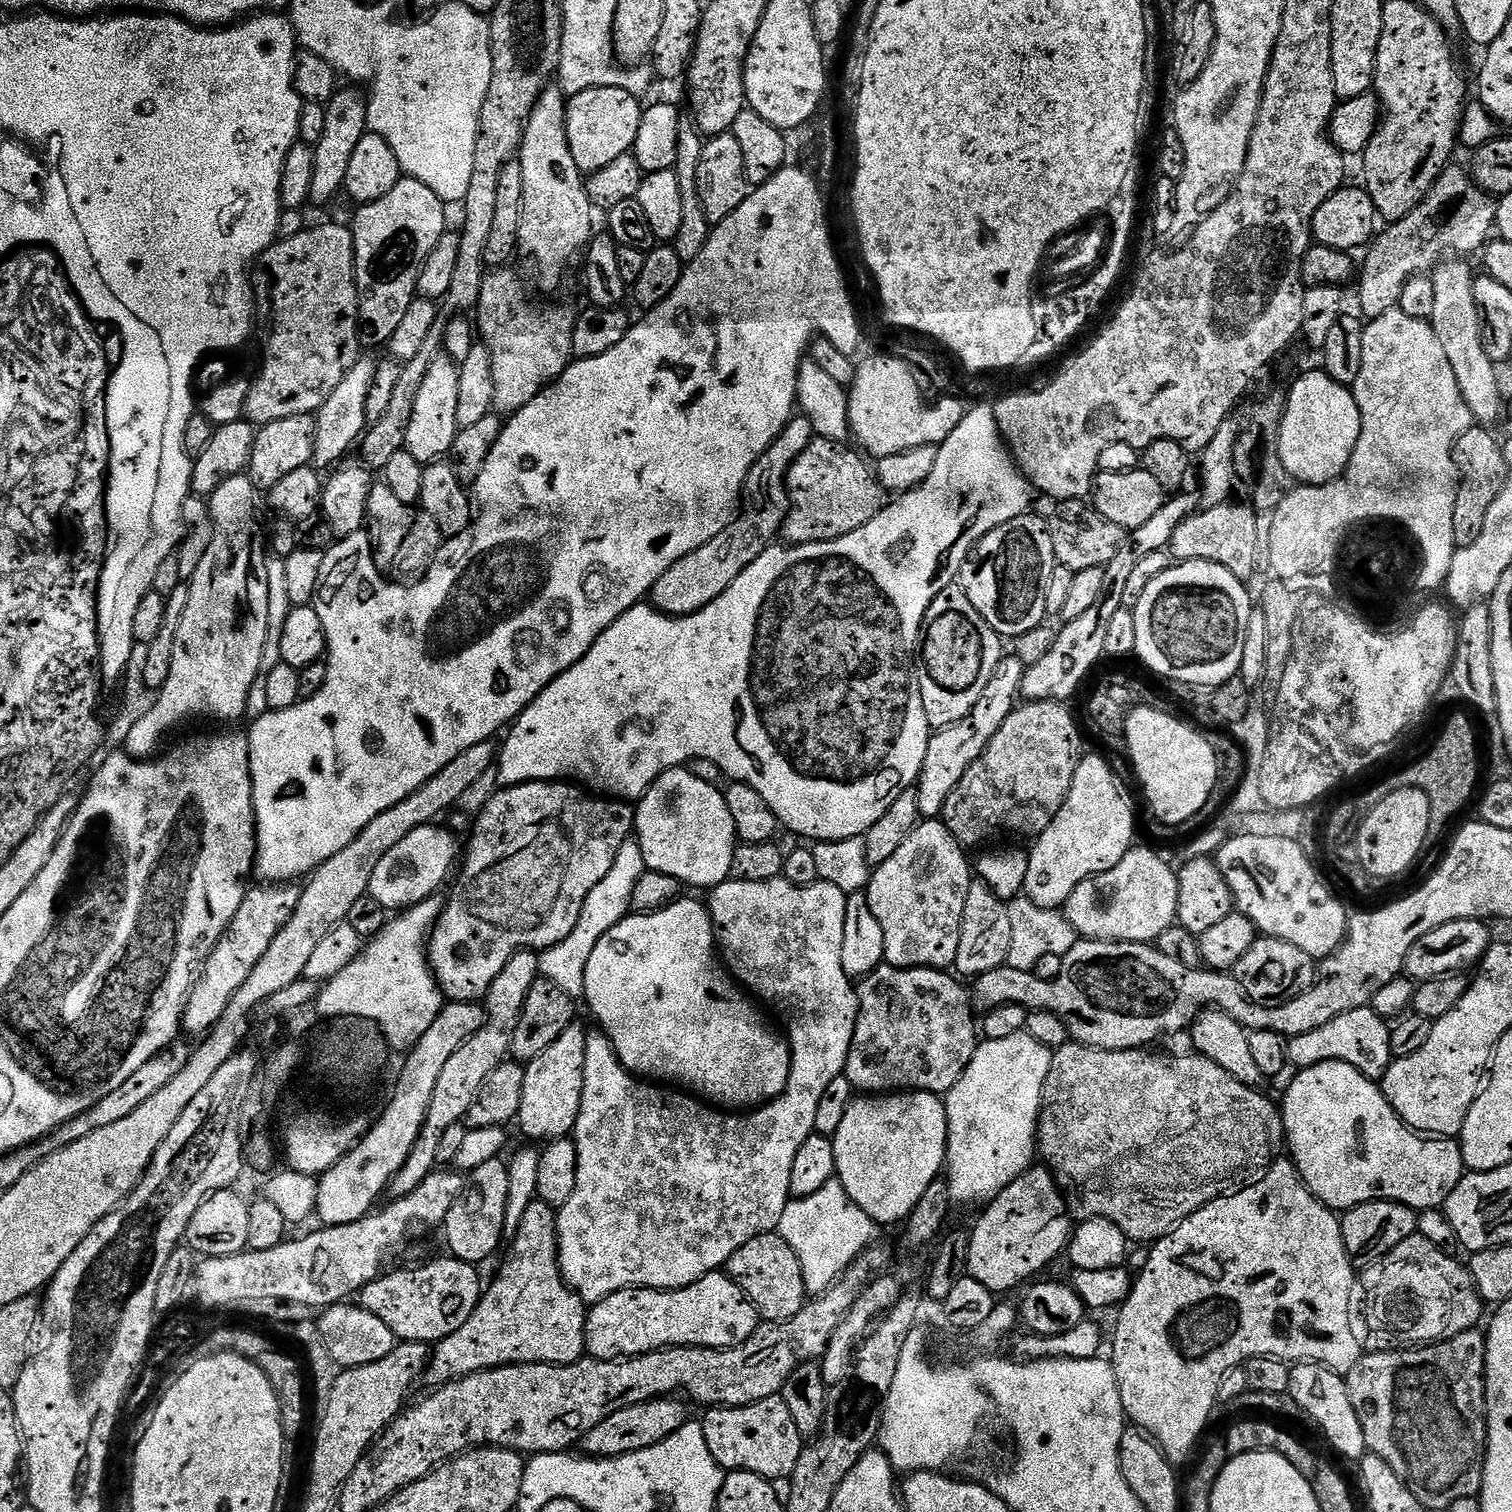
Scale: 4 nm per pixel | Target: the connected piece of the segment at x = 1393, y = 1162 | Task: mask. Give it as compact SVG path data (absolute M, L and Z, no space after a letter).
M1331 1060L1315 1064L1309 1068L1299 1069L1295 1073L1296 1077L1288 1084L1288 1089L1284 1092L1284 1104L1282 1100L1282 1115L1284 1117L1284 1135L1286 1137L1286 1148L1290 1153L1290 1159L1300 1172L1300 1179L1318 1199L1328 1208L1333 1210L1347 1210L1375 1200L1393 1200L1399 1204L1405 1204L1417 1210L1425 1208L1440 1208L1450 1198L1452 1191L1458 1186L1458 1182L1466 1175L1464 1159L1459 1143L1452 1138L1425 1138L1421 1133L1412 1131L1403 1120L1400 1119L1395 1110L1390 1106L1390 1102L1384 1096L1383 1087L1377 1081L1363 1076L1354 1066L1346 1062Z

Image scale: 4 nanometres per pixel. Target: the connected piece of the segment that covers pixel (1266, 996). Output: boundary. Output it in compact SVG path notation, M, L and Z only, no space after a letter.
M1257 938L1254 946L1246 950L1242 962L1236 964L1234 975L1239 980L1245 997L1252 1003L1275 1006L1298 998L1298 994L1311 988L1312 983L1318 979L1318 964L1310 954L1298 950L1298 946L1289 940Z

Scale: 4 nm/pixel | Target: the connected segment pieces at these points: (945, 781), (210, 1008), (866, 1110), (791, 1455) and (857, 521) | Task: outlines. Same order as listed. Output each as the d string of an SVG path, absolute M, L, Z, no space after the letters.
M1001 655L998 670L994 670L994 678L990 678L986 690L982 690L982 698L978 698L974 710L970 710L970 714L966 714L966 718L933 731L929 735L928 749L926 758L922 762L920 779L914 785L921 817L936 818L943 813L946 798L950 798L954 786L958 786L958 782L962 782L962 774L966 774L966 770L970 770L970 766L974 766L974 762L978 762L982 750L986 750L986 746L990 746L990 738L994 738L994 734L998 734L1002 722L1006 722L1006 718L1010 718L1010 714L1018 707L1024 670L1025 666L1017 656Z
M268 882L260 887L264 888L249 887L242 906L238 906L238 914L234 914L218 946L214 946L214 950L199 969L184 1005L182 1028L185 1033L204 1034L216 1025L230 998L234 998L238 986L246 982L258 958L262 958L270 942L274 942L274 934L278 934L278 930L282 930L282 926L290 920L290 914L294 914L294 906L298 906L300 897L300 888L295 883Z
M901 1090L895 1094L864 1094L853 1099L852 1105L846 1110L846 1118L842 1118L842 1126L838 1126L836 1135L832 1140L834 1154L836 1155L836 1176L840 1185L846 1190L846 1194L871 1220L875 1220L877 1225L896 1224L907 1221L908 1215L918 1206L918 1198L926 1194L926 1186L934 1182L941 1175L946 1164L948 1154L948 1115L944 1109L944 1100L934 1092L909 1092Z
M781 1396L762 1398L762 1402L747 1404L741 1408L721 1408L712 1406L702 1417L706 1446L710 1446L710 1454L714 1454L721 1468L728 1472L753 1472L766 1480L779 1481L779 1476L791 1477L794 1466L798 1466L798 1458L802 1454L806 1440L800 1435L798 1426L794 1426L794 1418Z
M814 438L796 461L786 470L786 515L782 536L789 545L813 544L842 538L870 522L884 507L886 493L870 467L869 461L859 451L851 452L847 443L839 440Z

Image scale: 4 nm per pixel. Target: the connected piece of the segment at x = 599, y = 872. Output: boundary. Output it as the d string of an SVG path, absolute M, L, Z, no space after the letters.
M531 780L525 784L504 786L499 790L501 792L494 793L485 802L484 809L477 814L476 820L474 816L474 823L471 825L470 835L467 837L467 839L469 838L468 853L465 856L463 853L462 856L464 869L461 870L460 877L457 878L456 885L452 888L452 893L447 893L444 908L440 911L440 916L433 924L426 941L428 963L432 965L432 975L435 976L436 983L440 985L441 992L452 1002L458 1000L483 1001L488 995L494 978L498 978L498 974L502 974L502 966L506 966L506 962L510 962L513 954L521 950L552 948L558 942L562 942L562 938L566 938L570 934L570 930L574 930L574 926L578 926L578 918L582 914L582 906L586 902L590 890L594 890L594 886L598 886L598 882L602 882L602 878L606 878L606 874L610 874L610 866L614 866L614 858L618 858L618 850L622 850L622 842L629 840L634 832L634 808L631 803L593 794L572 782Z

